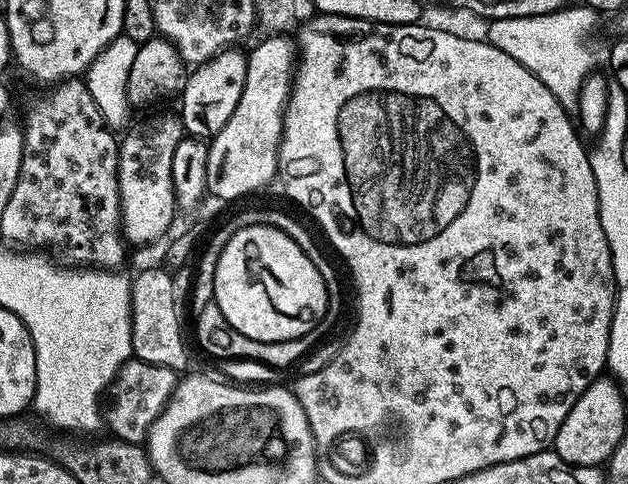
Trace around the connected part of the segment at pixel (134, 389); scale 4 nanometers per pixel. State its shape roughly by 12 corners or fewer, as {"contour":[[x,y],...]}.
{"contour":[[131,357],[110,382],[104,423],[145,444],[179,372]]}

